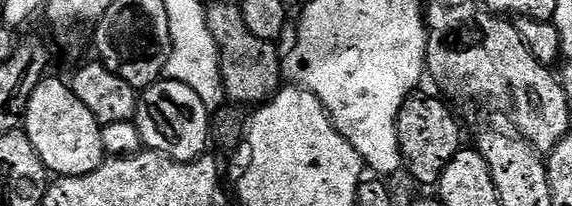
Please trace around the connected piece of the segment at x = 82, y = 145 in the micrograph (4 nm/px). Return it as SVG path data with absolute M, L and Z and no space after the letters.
M45 78L33 90L29 98L29 106L25 117L25 131L29 142L41 154L41 162L45 162L48 173L56 177L84 176L97 170L105 162L105 153L101 134L103 133L99 119L77 98L70 83Z

